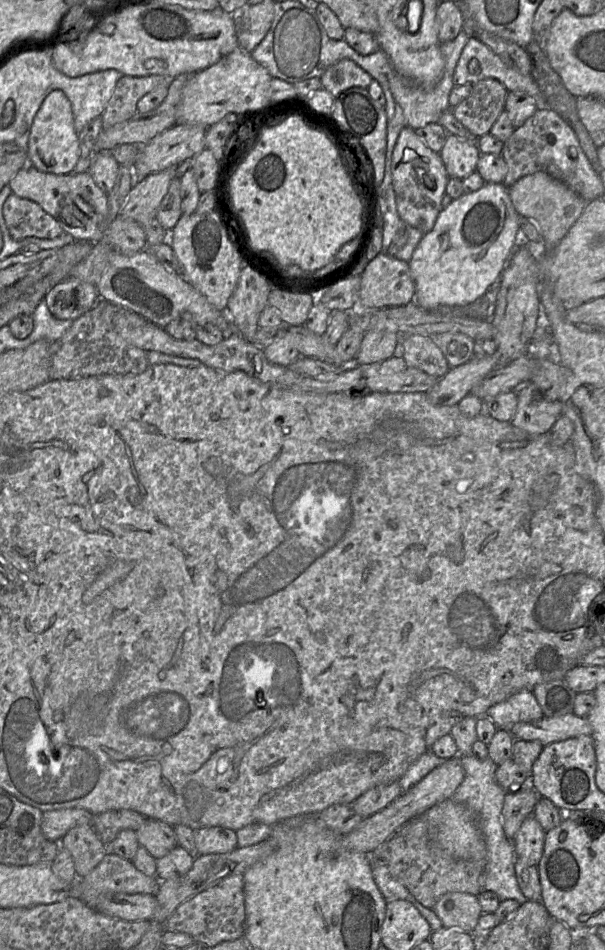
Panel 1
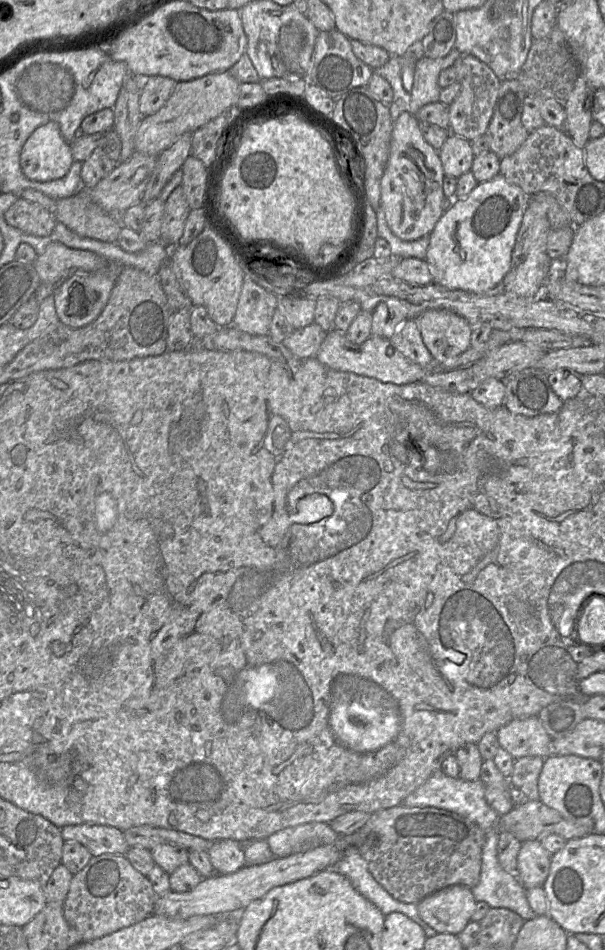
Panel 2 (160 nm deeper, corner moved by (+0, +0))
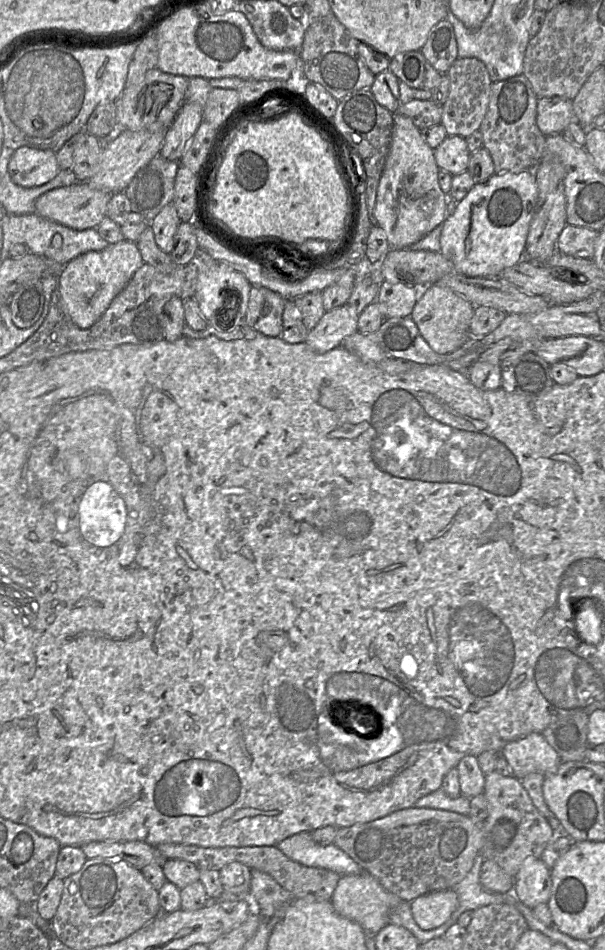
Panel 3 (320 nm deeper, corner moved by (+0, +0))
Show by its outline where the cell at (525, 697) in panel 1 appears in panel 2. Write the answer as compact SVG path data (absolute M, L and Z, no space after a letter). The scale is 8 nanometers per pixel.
M538 716L514 719L496 732L498 744L514 759L551 755L551 738Z

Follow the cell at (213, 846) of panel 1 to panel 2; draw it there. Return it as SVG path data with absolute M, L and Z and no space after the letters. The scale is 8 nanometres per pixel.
M224 839L212 842L207 850L214 873L231 874L245 866L242 843Z

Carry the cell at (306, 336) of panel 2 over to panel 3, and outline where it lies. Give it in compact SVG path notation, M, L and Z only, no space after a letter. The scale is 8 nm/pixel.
M347 303L343 306L325 312L318 324L309 331L306 344L316 353L326 353L341 346L344 338L358 332L359 315Z

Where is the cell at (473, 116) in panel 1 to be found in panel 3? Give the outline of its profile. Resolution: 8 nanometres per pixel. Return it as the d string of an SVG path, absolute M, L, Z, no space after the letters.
M457 58L447 75L450 79L450 89L448 98L442 106L441 123L448 135L467 138L480 129L489 105L492 81L486 65L477 58Z

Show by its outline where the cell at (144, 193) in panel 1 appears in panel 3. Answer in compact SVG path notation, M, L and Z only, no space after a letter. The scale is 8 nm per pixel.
M184 102L165 131L165 139L159 154L167 160L180 161L203 120L203 105L197 102Z

